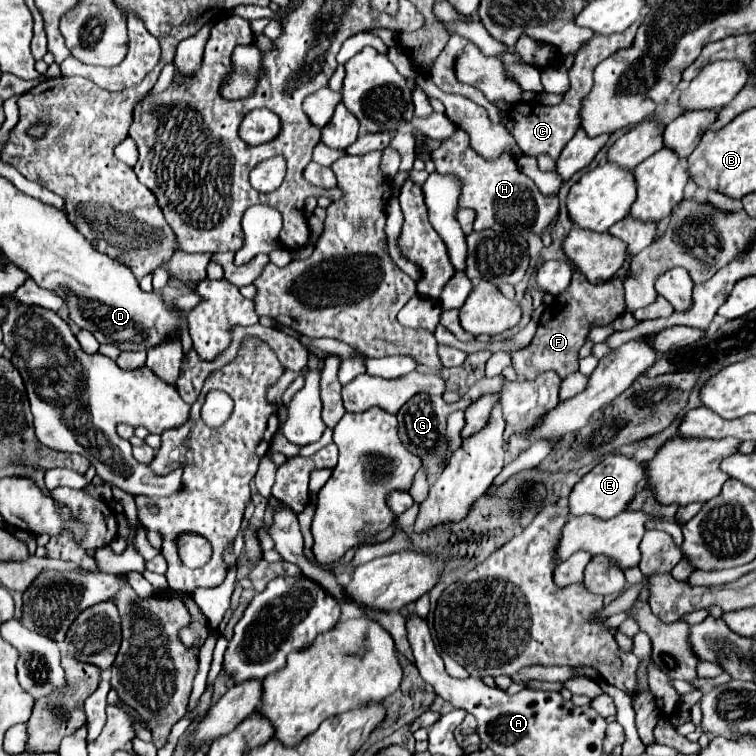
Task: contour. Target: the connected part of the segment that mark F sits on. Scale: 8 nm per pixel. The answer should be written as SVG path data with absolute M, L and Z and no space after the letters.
M575 270L567 292L555 296L553 304L549 304L543 312L537 334L531 340L531 344L527 348L521 348L519 352L511 352L515 372L525 376L527 380L533 380L547 370L557 372L561 378L577 372L577 354L583 346L585 336L589 334L589 328L605 326L625 310L623 278L625 276L613 278L603 284L589 284L587 278Z

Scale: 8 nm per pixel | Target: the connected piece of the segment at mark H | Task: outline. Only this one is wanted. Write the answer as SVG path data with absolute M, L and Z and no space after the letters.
M459 130L455 136L445 140L433 152L431 158L439 172L451 174L461 182L459 206L473 208L477 212L473 230L491 228L495 232L511 232L511 234L527 238L531 234L541 234L559 212L557 196L541 194L539 188L535 186L535 182L519 170L513 156L503 154L501 158L497 158L493 162L483 160L471 148L471 144L467 140L467 132L463 132L463 130Z

